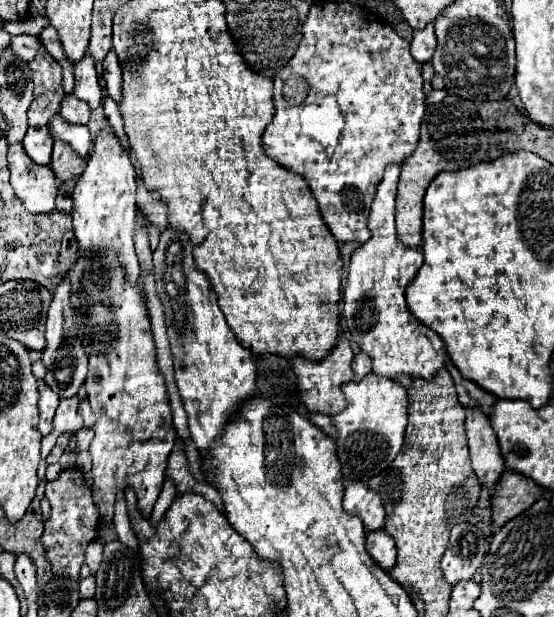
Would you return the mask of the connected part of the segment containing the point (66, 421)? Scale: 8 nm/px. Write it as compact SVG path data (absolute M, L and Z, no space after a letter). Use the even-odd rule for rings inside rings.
M61 398L59 408L53 416L53 430L43 436L41 442L41 458L47 458L47 454L51 452L51 448L55 446L55 440L63 434L63 432L77 432L79 428L83 428L83 420L77 414L77 406L79 406L79 398Z

